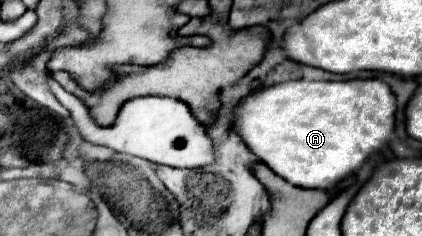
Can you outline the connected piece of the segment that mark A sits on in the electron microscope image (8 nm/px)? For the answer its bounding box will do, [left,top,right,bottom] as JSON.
[233,78,395,188]

